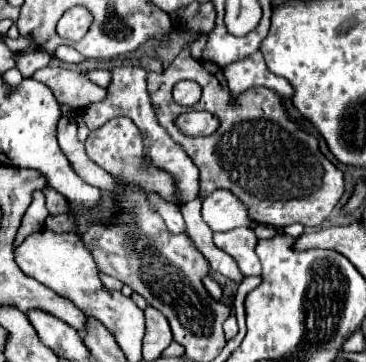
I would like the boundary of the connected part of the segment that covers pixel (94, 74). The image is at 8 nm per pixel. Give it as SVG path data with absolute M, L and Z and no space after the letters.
M91 69L87 73L83 73L91 83L99 85L99 87L107 87L109 81L111 81L111 75L107 71L101 71L101 69Z

